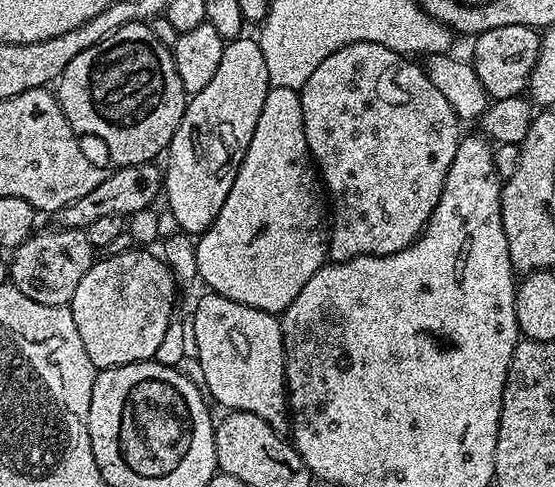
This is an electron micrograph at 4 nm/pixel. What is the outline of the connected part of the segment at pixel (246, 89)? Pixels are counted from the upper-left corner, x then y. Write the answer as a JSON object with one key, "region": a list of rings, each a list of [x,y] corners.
{"region":[[[230,38],[223,49],[223,61],[219,61],[219,69],[215,69],[215,77],[211,77],[209,84],[186,102],[179,129],[175,129],[175,137],[169,142],[169,164],[163,167],[163,199],[169,202],[166,203],[167,209],[175,215],[182,232],[186,231],[192,237],[200,236],[213,224],[215,217],[219,217],[219,209],[223,209],[223,201],[227,201],[227,193],[231,193],[231,185],[235,185],[235,177],[251,145],[255,125],[259,125],[259,113],[270,86],[267,61],[263,61],[260,42],[256,38]]]}

